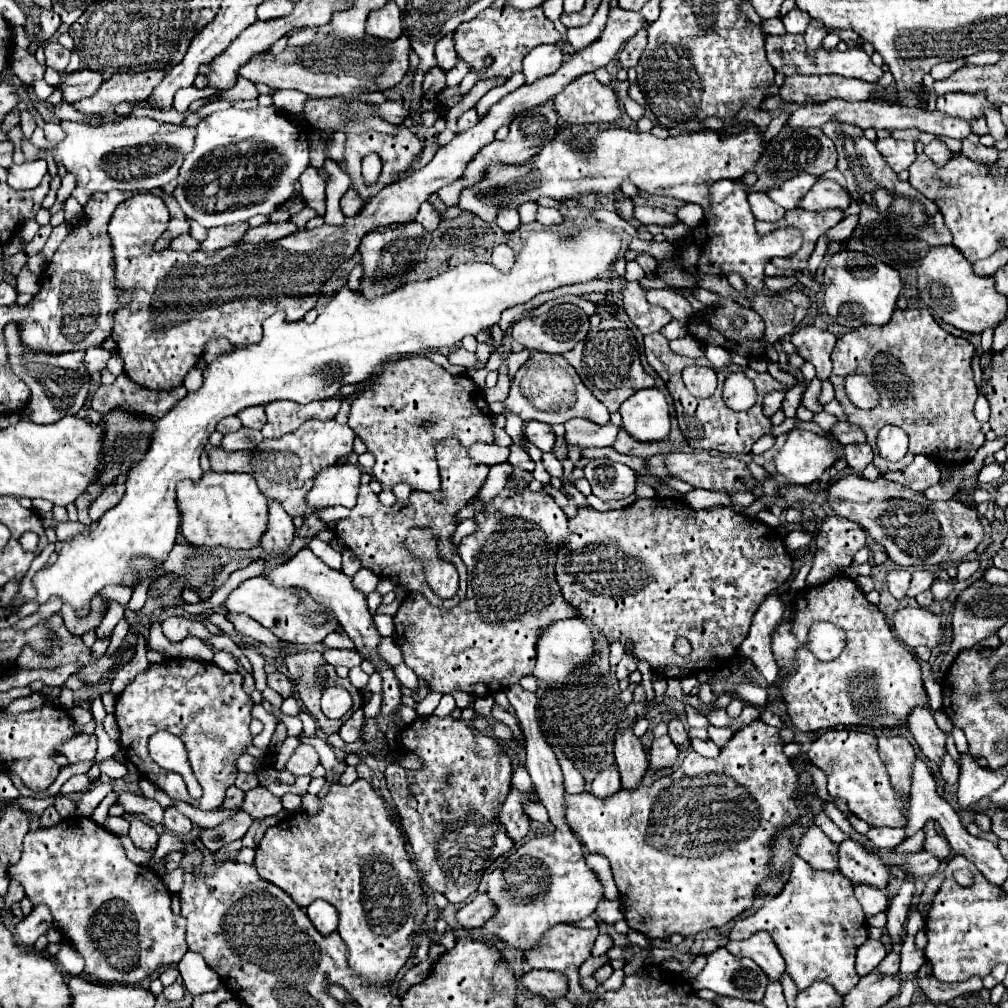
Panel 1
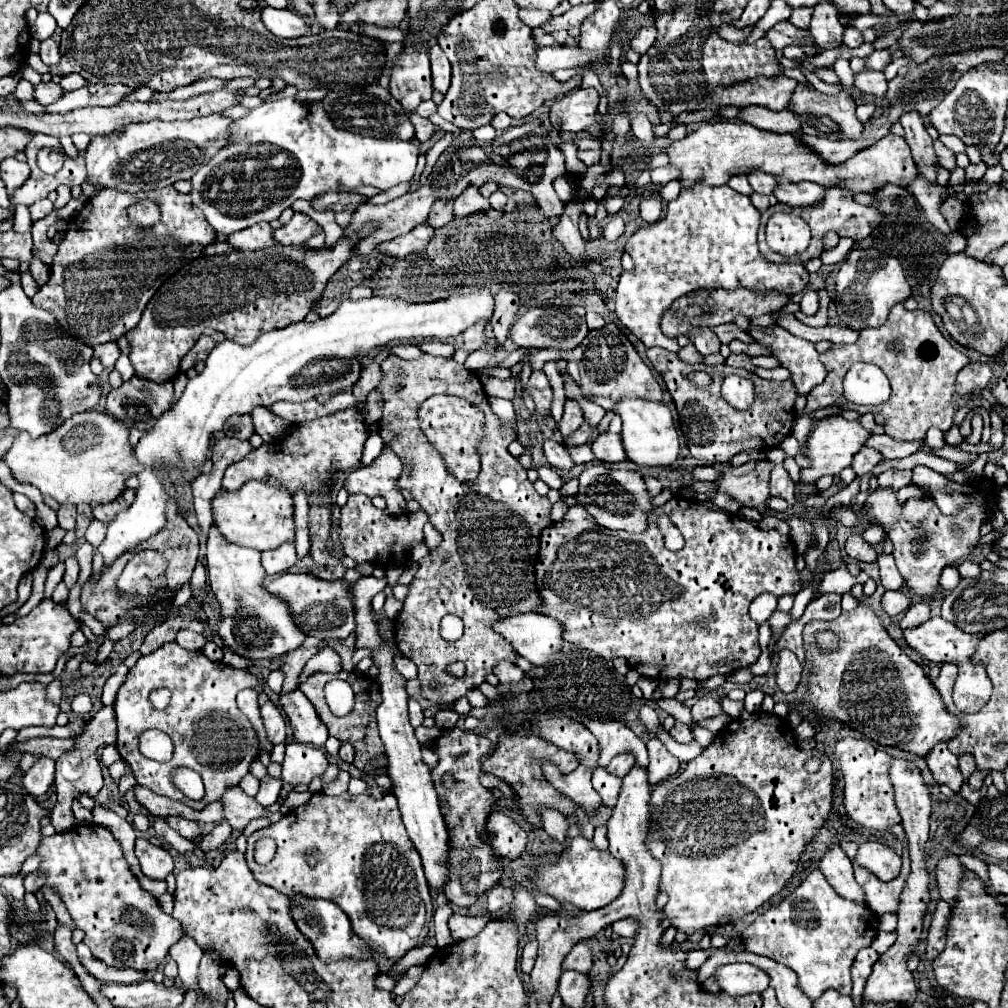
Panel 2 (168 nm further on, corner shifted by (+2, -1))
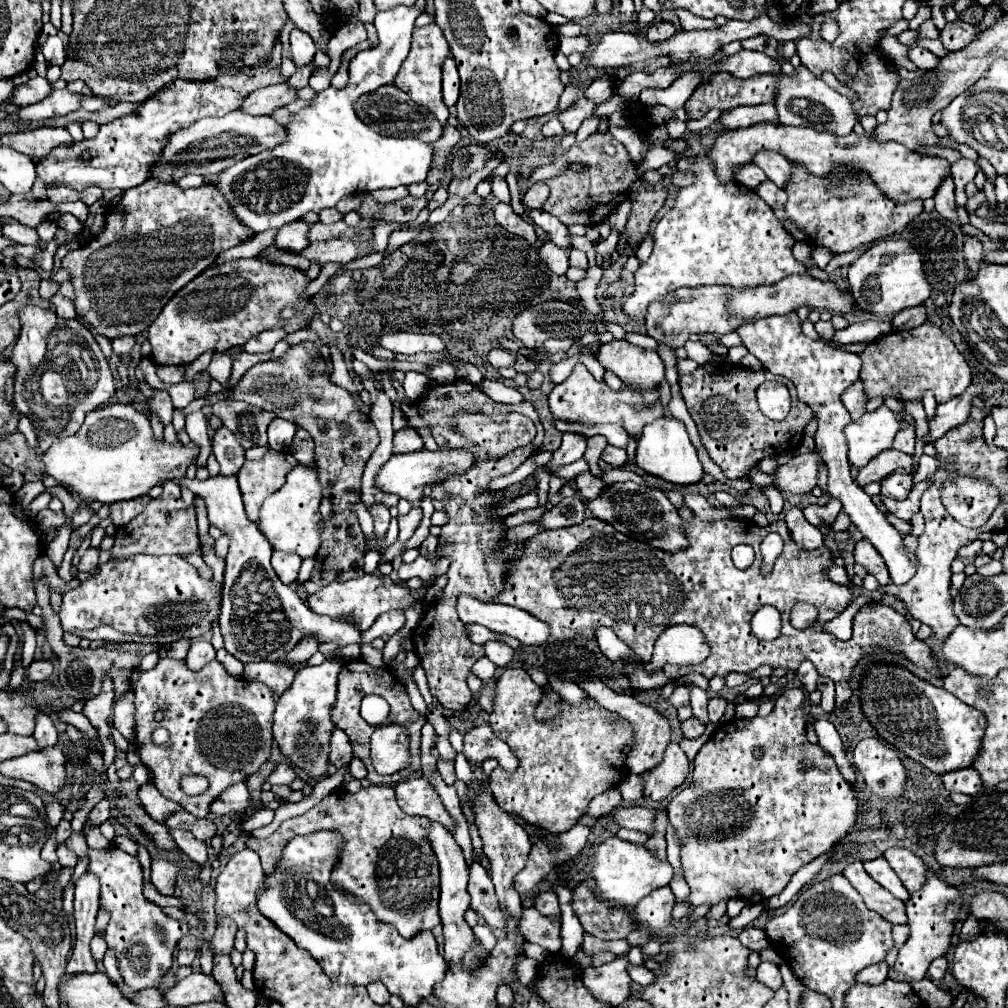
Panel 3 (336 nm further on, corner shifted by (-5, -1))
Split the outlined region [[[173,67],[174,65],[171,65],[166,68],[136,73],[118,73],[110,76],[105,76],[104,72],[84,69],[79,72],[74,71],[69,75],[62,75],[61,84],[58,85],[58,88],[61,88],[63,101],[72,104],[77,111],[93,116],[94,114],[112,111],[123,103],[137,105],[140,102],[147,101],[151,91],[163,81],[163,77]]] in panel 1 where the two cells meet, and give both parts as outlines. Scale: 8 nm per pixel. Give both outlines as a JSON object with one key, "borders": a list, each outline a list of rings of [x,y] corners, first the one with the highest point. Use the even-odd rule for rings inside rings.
{"borders":[[[[174,65],[166,68],[146,70],[136,73],[118,73],[106,76],[103,85],[94,96],[74,102],[72,106],[79,112],[93,116],[101,114],[123,103],[137,105],[147,101],[151,91],[163,81]]],[[[84,69],[62,75],[58,88],[61,88],[63,101],[73,104],[83,98],[94,96],[104,80],[106,80],[104,72]]]]}

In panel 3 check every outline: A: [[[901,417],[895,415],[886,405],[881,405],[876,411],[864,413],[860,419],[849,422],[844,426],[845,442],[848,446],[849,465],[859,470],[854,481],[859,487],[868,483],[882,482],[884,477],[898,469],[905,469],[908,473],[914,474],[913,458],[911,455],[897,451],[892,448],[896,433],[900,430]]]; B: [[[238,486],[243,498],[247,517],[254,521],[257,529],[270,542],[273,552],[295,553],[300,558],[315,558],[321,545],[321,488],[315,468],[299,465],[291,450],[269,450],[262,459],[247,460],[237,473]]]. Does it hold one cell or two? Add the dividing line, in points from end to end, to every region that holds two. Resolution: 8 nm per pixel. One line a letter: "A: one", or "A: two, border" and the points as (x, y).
A: two, border (891, 448), (885, 448), (878, 452), (859, 470)
B: two, border (298, 465), (285, 476), (284, 482), (258, 507), (258, 515), (255, 522)

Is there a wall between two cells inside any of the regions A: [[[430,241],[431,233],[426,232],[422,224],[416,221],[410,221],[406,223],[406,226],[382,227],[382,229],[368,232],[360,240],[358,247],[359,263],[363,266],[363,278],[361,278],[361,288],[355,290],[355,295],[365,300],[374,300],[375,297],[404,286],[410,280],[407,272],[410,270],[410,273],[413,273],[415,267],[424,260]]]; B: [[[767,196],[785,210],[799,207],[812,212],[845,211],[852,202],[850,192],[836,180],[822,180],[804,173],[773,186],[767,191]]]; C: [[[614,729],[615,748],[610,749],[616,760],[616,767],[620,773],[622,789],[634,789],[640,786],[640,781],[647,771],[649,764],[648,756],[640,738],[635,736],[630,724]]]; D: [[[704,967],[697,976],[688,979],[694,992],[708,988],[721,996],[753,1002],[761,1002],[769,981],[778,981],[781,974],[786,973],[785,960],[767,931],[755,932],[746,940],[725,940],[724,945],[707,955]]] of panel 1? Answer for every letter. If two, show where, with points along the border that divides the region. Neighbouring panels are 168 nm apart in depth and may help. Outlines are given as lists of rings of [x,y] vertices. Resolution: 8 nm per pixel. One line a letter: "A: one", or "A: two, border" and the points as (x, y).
A: one
B: two, border (819, 178), (804, 194), (798, 202), (798, 206)
C: one
D: two, border (724, 944), (725, 948), (733, 955), (745, 956), (753, 960), (770, 980)

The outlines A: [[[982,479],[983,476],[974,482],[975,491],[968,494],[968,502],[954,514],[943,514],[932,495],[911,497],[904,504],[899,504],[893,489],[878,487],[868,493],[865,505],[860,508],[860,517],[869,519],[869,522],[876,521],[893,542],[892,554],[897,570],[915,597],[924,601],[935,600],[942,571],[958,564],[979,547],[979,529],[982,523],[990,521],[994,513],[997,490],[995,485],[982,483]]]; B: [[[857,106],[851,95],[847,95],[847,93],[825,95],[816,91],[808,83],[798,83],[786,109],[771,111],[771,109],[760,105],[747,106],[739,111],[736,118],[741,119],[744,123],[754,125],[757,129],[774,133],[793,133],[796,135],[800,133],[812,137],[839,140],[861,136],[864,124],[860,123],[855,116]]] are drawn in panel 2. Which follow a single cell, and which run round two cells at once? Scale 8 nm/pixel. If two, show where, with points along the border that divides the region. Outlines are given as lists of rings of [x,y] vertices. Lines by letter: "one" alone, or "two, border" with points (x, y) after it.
A: one
B: two, border (787, 108), (798, 118), (799, 132)

